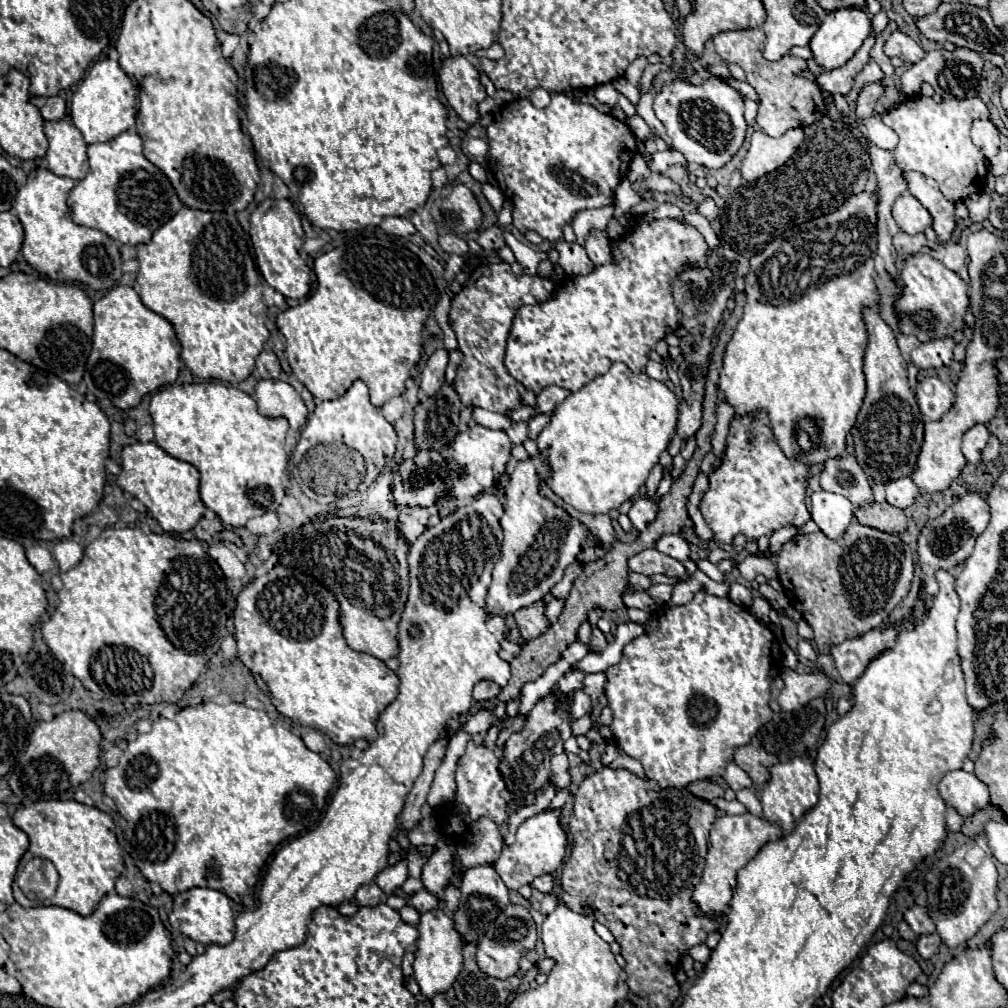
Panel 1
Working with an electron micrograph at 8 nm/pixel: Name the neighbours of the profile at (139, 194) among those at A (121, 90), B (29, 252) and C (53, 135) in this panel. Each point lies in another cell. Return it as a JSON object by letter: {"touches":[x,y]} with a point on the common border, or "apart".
{"A":{"touches":[113,138]},"B":{"touches":[86,225]},"C":{"touches":[88,164]}}

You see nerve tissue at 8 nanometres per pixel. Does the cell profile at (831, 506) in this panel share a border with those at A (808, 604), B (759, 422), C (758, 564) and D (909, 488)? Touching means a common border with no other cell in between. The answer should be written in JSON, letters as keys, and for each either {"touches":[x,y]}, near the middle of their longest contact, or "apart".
{"A":{"touches":[841,536]},"B":{"touches":[808,505]},"C":"apart","D":"apart"}

